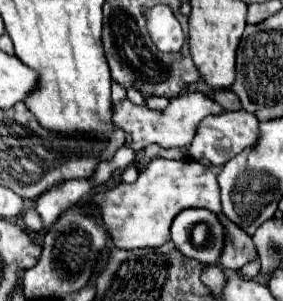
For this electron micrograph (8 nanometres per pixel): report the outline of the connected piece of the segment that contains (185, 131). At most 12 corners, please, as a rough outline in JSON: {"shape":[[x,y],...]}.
{"shape":[[202,93],[174,97],[164,111],[128,99],[112,123],[134,153],[192,143],[204,117],[222,113]]}

